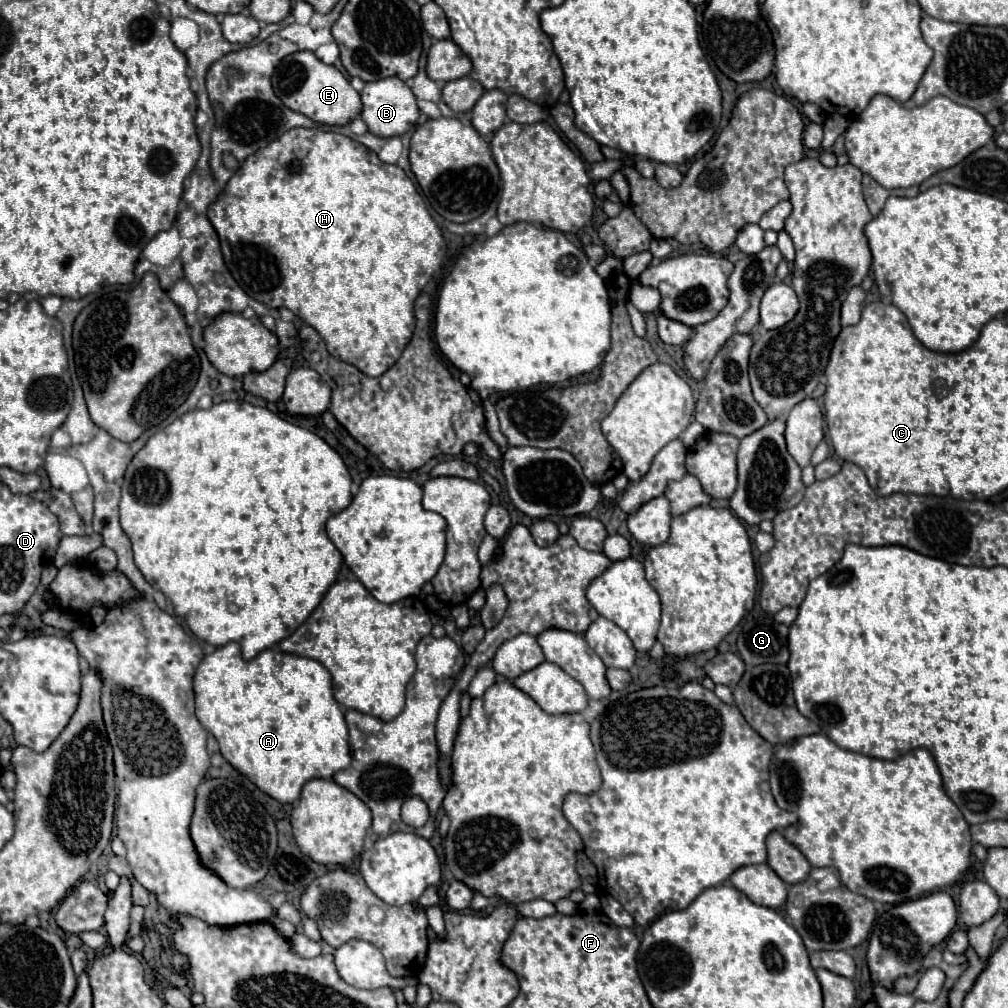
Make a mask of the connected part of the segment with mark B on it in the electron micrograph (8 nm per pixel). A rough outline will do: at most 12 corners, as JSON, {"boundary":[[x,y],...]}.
{"boundary":[[395,76],[365,82],[363,122],[381,138],[405,134],[417,98]]}

